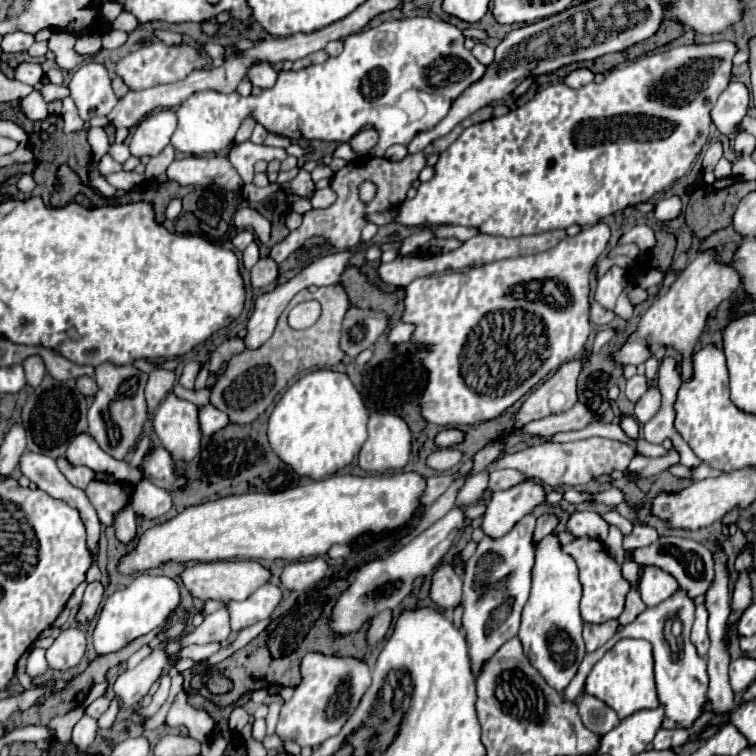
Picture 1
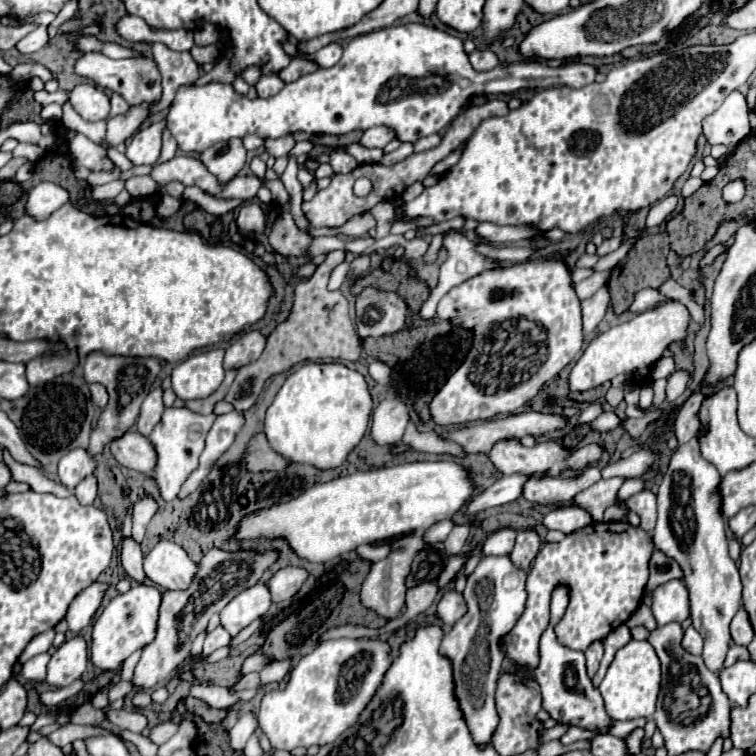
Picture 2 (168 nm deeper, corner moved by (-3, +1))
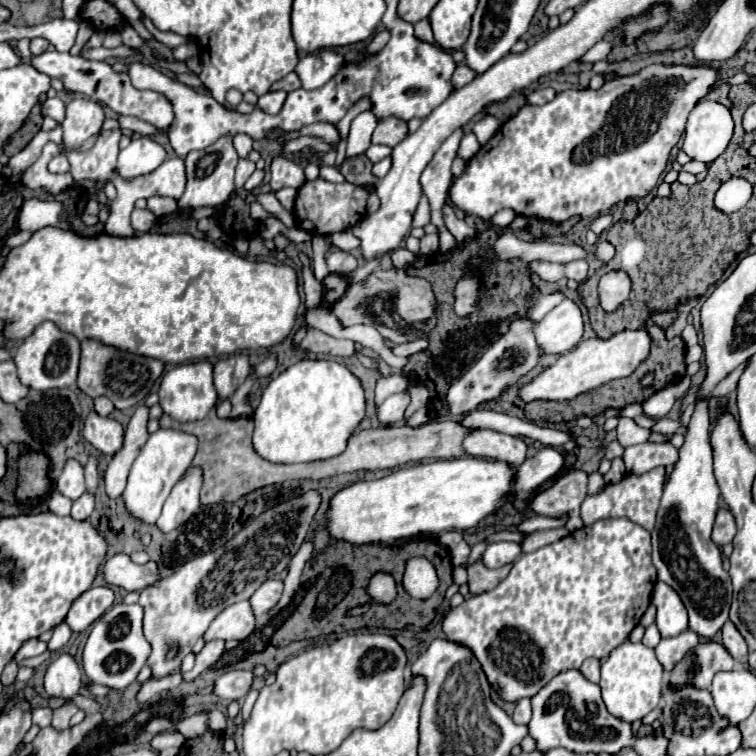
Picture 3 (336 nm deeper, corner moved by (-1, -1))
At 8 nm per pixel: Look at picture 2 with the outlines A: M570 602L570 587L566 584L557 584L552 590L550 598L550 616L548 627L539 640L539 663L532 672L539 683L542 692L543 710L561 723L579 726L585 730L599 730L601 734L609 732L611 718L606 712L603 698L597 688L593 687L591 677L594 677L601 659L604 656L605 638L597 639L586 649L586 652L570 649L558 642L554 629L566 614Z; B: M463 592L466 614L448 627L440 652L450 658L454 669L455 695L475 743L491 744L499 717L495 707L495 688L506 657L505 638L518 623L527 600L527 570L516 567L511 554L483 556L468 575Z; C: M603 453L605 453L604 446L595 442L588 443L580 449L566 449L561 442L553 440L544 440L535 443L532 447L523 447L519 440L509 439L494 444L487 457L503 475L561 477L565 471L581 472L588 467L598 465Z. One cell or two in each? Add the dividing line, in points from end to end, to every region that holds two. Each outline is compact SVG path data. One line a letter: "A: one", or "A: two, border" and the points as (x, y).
A: two, border (585, 652), (586, 673), (590, 677)
B: one
C: one

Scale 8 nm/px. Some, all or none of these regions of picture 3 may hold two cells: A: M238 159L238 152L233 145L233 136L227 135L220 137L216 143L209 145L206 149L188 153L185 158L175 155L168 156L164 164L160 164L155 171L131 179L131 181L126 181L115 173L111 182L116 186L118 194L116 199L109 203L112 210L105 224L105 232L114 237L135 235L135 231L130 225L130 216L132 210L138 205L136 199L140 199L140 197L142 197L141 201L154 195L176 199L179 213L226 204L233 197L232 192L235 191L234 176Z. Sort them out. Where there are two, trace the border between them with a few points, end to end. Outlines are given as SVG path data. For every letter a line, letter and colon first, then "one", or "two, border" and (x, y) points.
A: two, border (184, 158), (185, 184), (177, 200)

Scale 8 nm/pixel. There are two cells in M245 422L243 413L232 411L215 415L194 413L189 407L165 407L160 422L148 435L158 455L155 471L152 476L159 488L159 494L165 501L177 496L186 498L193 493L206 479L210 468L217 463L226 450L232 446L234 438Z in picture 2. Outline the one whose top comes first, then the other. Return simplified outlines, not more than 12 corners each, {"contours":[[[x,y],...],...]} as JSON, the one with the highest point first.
{"contours":[[[165,407],[148,435],[165,501],[198,467],[214,413]],[[244,414],[216,416],[207,433],[198,467],[182,484],[188,497],[210,468],[232,446]]]}

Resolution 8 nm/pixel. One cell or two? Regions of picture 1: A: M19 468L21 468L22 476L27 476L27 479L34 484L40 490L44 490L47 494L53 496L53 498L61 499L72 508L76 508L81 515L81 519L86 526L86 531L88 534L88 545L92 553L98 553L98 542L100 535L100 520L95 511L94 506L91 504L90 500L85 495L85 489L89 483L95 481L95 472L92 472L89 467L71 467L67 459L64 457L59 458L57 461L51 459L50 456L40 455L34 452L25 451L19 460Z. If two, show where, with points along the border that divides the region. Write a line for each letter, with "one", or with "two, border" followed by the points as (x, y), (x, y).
A: two, border (57, 461), (58, 469), (66, 479), (84, 491)

